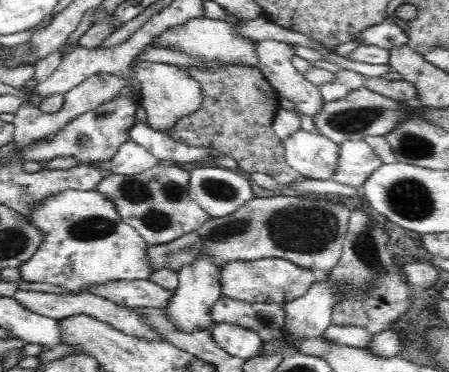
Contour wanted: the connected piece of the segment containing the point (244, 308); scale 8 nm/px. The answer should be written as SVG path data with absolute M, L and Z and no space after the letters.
M219 298L211 306L211 320L215 324L227 322L254 331L263 341L273 342L283 338L285 326L283 304L241 302L232 298Z

